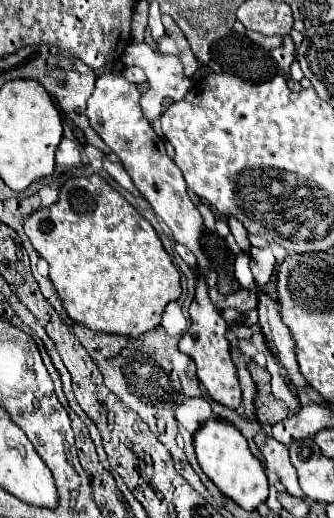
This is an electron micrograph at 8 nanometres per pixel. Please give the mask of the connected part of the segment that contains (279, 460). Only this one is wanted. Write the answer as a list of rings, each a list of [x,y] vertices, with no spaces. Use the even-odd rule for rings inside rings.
[[[258,431],[254,441],[256,441],[258,449],[264,455],[266,469],[270,469],[270,471],[274,471],[278,475],[280,483],[286,487],[286,491],[292,497],[304,497],[304,493],[300,491],[300,485],[298,485],[296,469],[292,467],[292,463],[288,459],[288,449],[284,447],[284,444],[278,442],[273,437],[268,437],[264,431]]]

